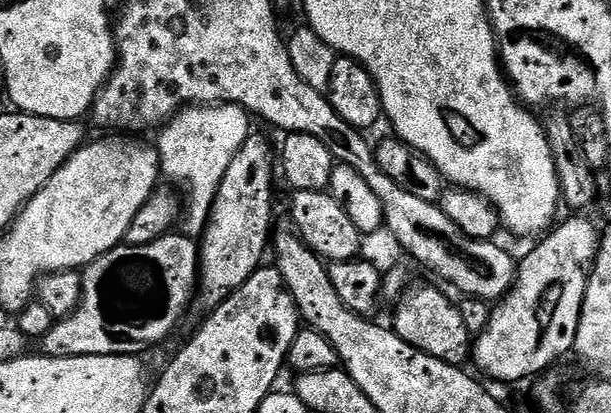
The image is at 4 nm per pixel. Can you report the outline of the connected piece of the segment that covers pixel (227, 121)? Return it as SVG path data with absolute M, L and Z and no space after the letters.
M200 104L182 108L160 128L155 146L162 176L185 186L189 197L190 202L187 199L185 205L187 215L189 211L185 228L187 235L199 237L204 231L223 175L232 158L243 147L243 142L252 134L250 122L249 113L237 104Z

